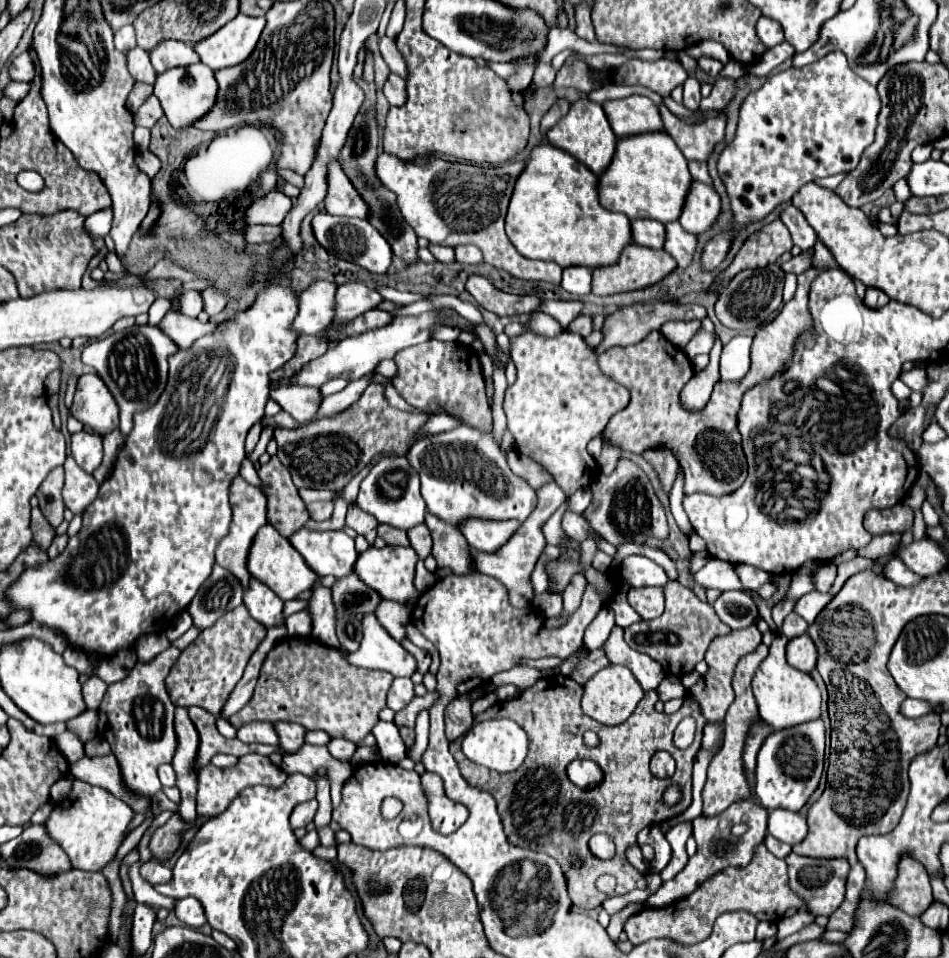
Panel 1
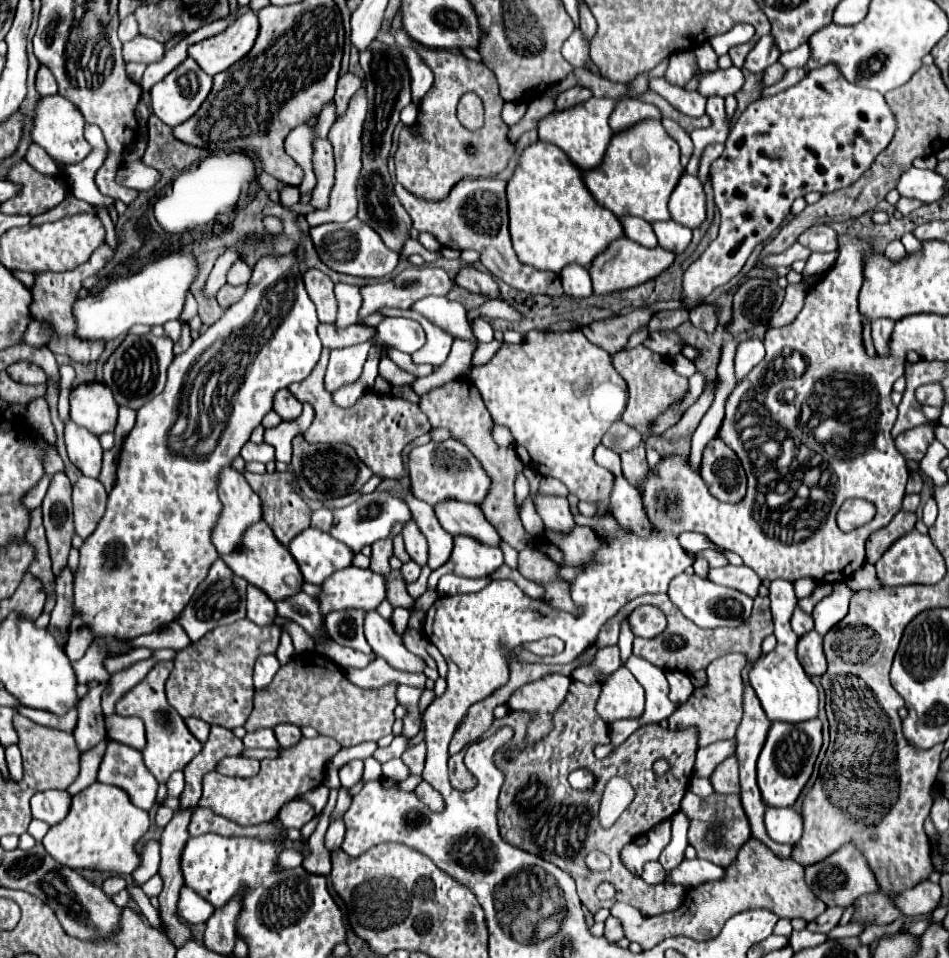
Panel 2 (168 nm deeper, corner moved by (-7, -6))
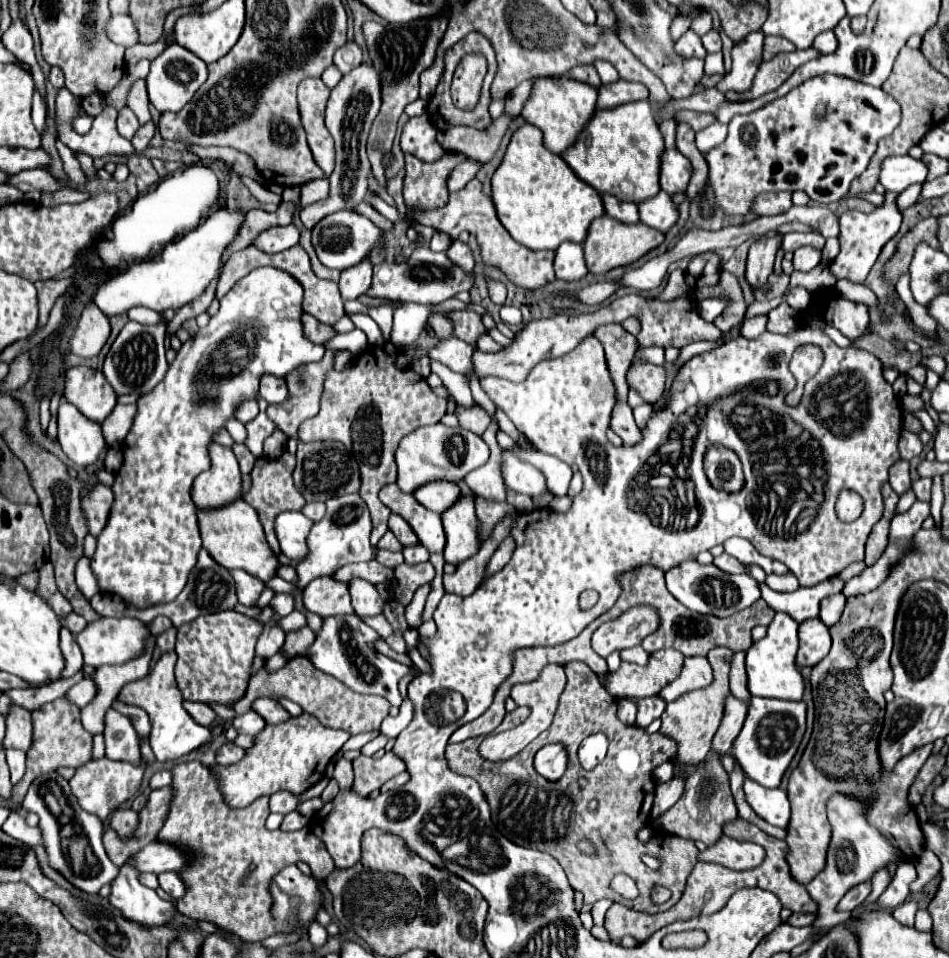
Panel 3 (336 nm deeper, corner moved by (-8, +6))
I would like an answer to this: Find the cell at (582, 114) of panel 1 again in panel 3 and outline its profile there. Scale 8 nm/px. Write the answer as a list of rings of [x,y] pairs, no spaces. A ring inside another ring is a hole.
[[[566,75],[564,77],[542,77],[536,81],[532,95],[522,109],[522,117],[528,123],[542,129],[544,143],[552,153],[562,155],[566,149],[570,149],[578,141],[580,133],[592,121],[596,113],[596,99],[598,99],[598,89],[588,83],[568,79]]]

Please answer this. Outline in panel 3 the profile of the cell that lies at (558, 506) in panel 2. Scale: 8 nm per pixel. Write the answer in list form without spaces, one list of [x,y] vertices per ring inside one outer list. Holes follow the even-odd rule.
[[[502,453],[502,457],[504,457],[502,473],[504,473],[504,481],[506,481],[508,489],[530,495],[534,499],[548,493],[546,477],[536,467],[516,459],[512,453]]]

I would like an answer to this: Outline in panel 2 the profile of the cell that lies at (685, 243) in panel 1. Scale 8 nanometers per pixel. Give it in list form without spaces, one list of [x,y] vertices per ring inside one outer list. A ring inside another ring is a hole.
[[[659,221],[659,223],[653,223],[651,227],[657,235],[659,245],[667,251],[681,253],[691,241],[691,229],[675,223],[675,221]]]

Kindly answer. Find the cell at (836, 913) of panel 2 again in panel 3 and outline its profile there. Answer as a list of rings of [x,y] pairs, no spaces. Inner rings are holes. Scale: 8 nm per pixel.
[[[860,883],[860,885],[852,887],[852,889],[840,899],[840,903],[836,905],[836,911],[854,911],[854,909],[868,897],[870,889],[872,889],[870,883]]]

